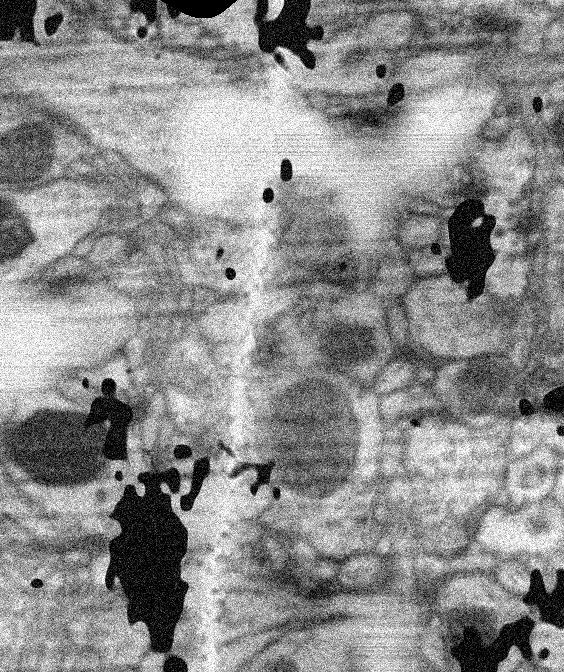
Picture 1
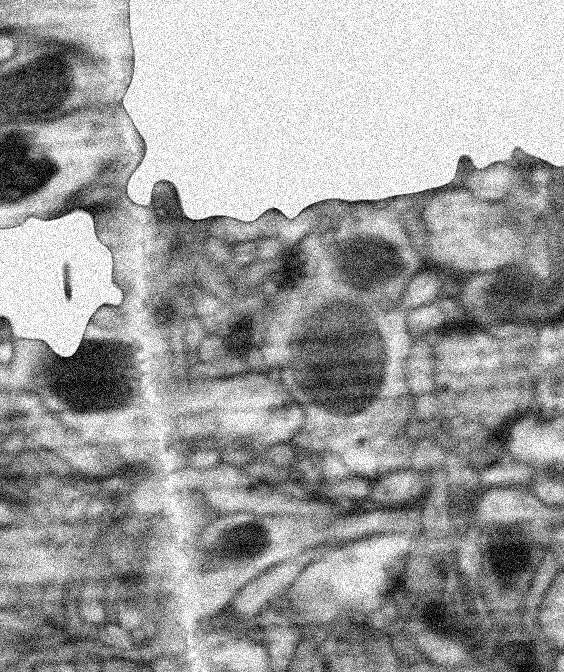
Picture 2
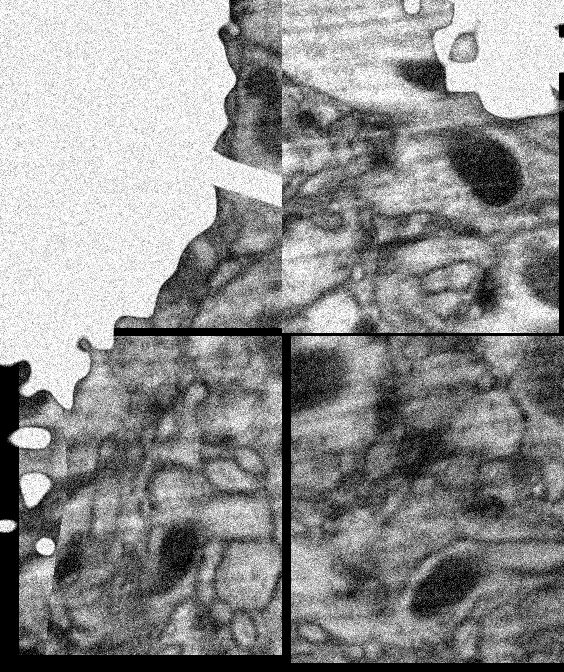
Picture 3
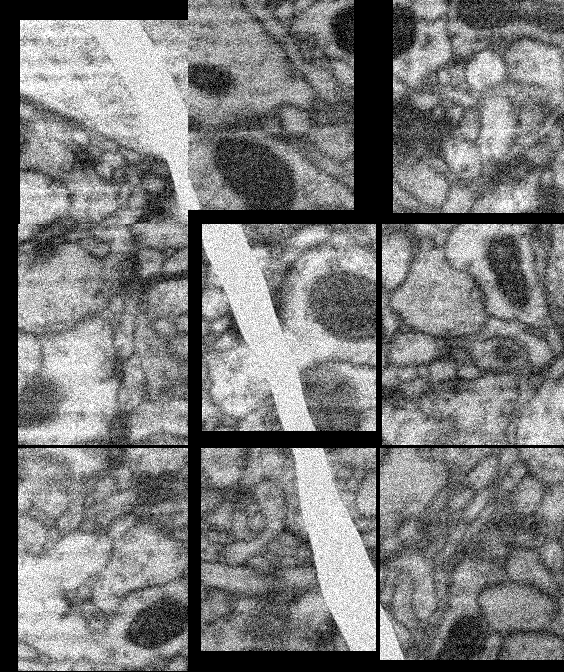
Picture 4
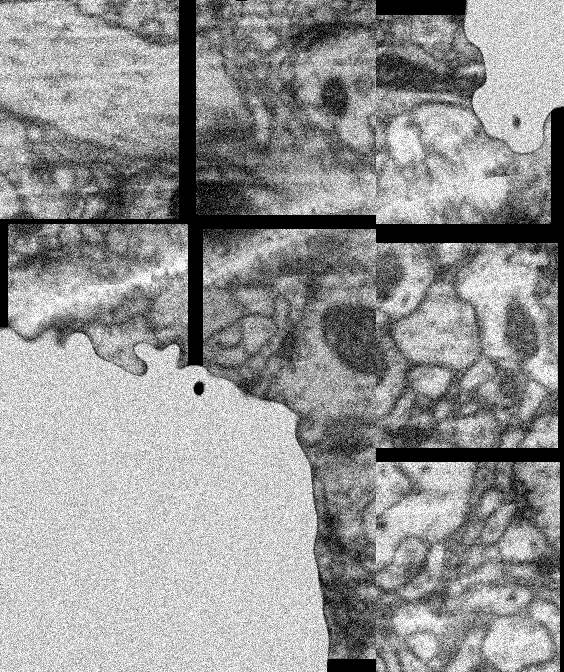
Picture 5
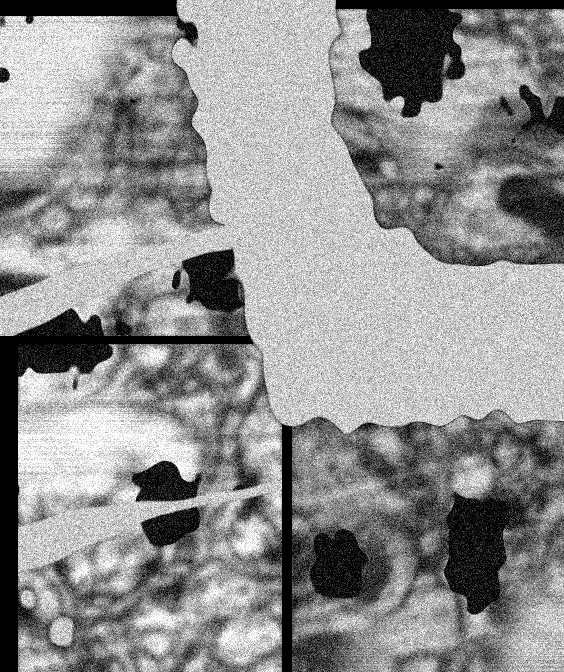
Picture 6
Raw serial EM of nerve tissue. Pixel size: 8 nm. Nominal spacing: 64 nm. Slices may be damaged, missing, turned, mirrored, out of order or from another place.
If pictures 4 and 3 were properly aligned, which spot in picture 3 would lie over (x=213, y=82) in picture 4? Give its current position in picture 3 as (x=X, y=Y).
(x=426, y=75)

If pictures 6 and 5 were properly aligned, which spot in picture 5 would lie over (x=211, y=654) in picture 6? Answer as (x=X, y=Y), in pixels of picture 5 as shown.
(x=475, y=658)

